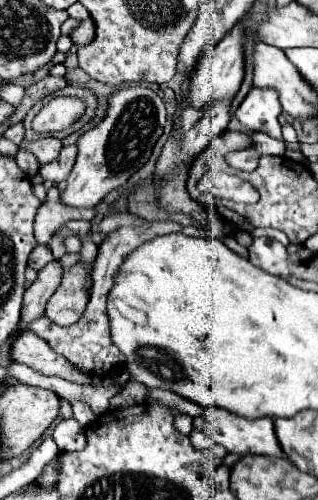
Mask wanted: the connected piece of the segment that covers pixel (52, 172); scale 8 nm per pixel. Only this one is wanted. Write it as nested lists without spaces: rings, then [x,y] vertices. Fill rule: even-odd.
[[[68,145],[62,149],[60,157],[52,163],[52,165],[46,165],[46,167],[40,167],[40,173],[46,181],[52,181],[52,183],[62,183],[66,181],[66,177],[70,175],[72,167],[74,167],[74,161],[76,161],[76,153],[78,153],[78,147],[76,145]]]

